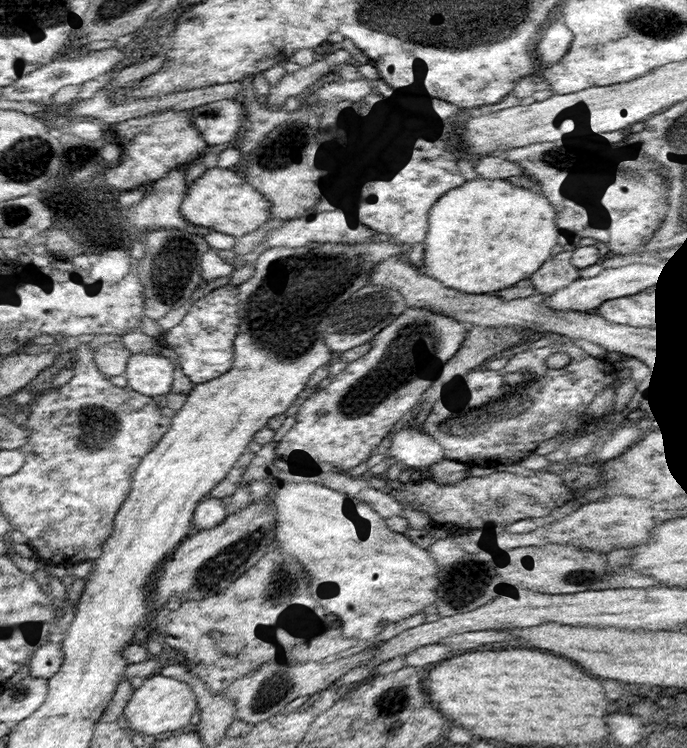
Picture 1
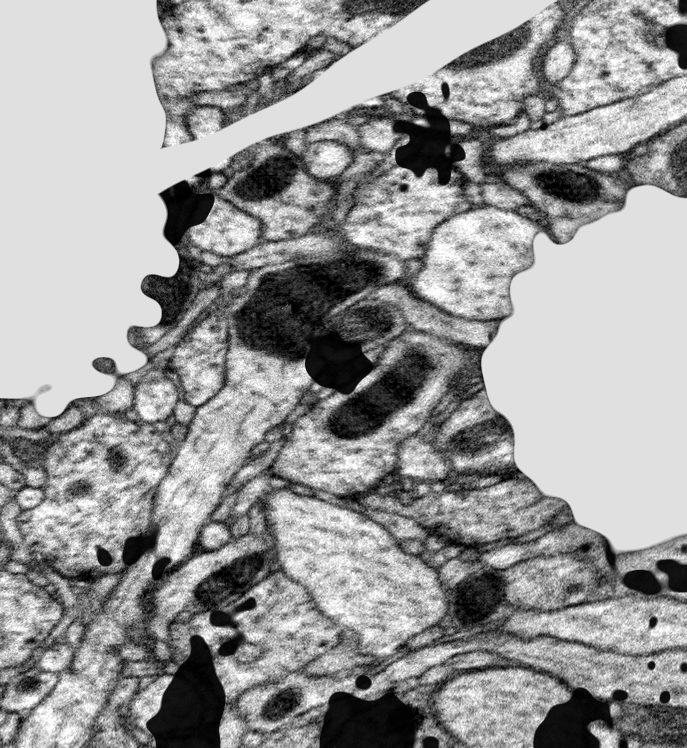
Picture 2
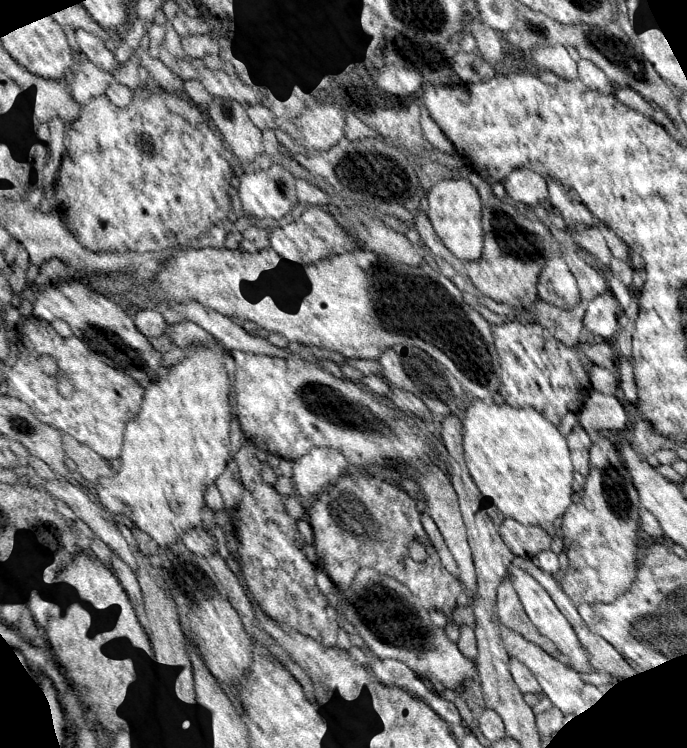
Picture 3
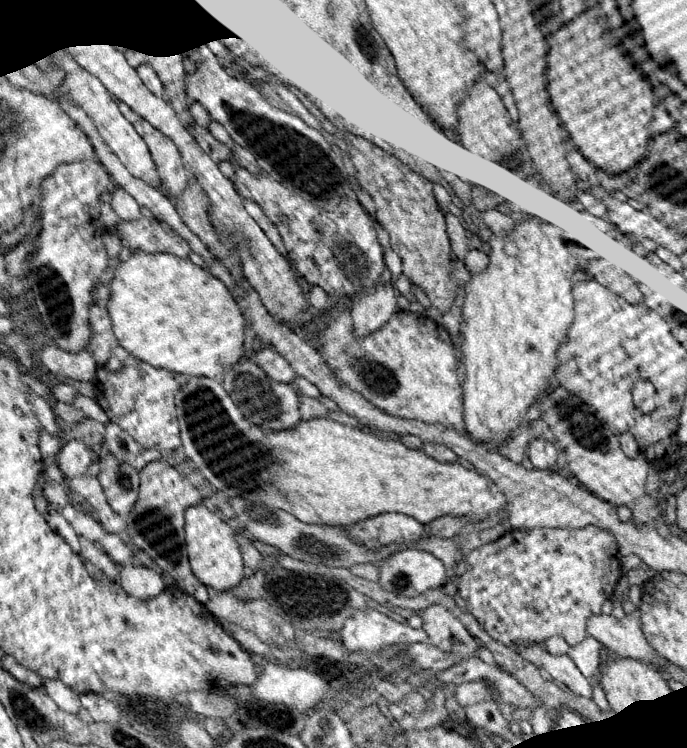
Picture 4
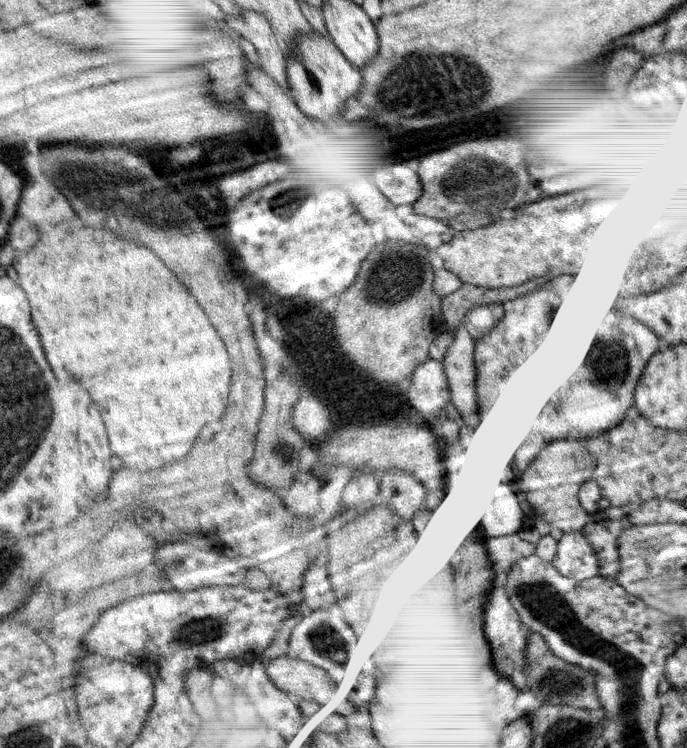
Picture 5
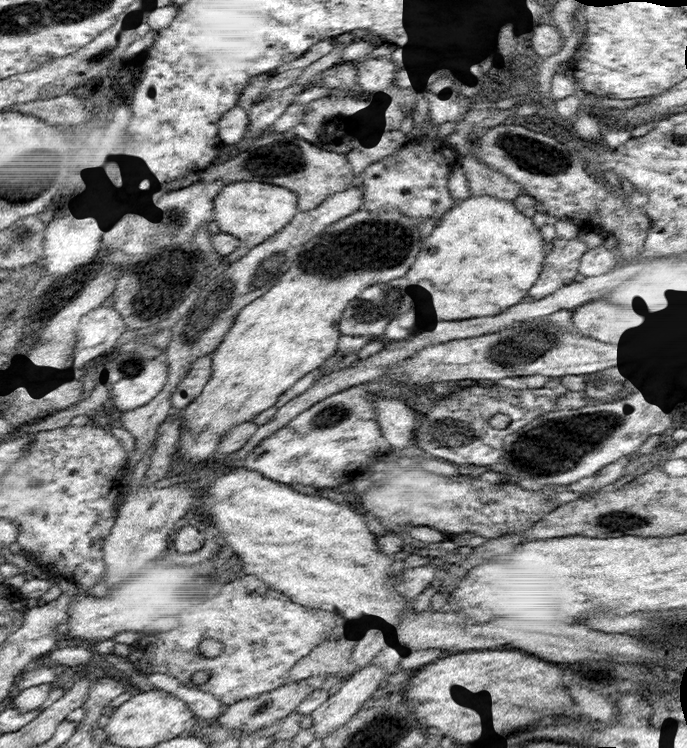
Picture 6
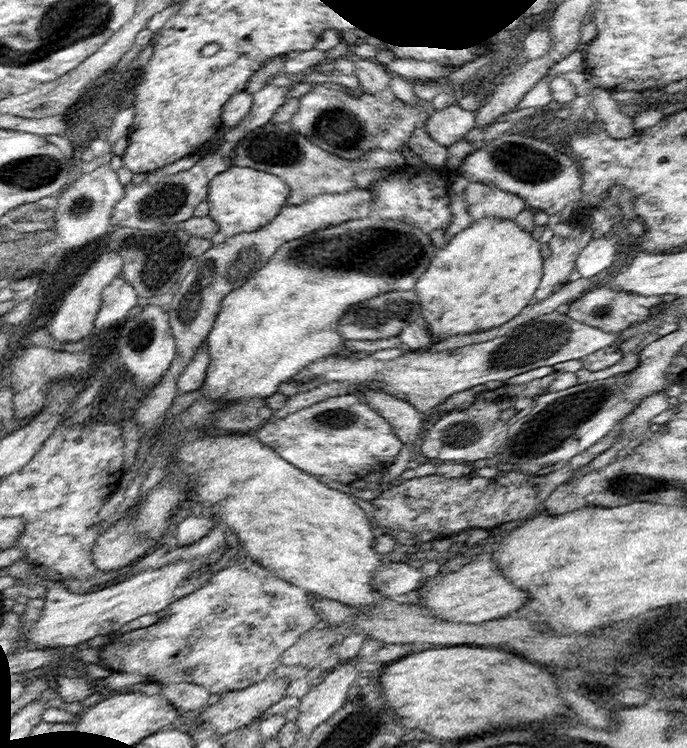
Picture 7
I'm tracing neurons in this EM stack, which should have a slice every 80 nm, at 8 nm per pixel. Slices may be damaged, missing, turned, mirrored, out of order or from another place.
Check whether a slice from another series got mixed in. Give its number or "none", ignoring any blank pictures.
5

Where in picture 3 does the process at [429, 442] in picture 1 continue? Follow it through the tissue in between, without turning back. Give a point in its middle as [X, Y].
[316, 472]

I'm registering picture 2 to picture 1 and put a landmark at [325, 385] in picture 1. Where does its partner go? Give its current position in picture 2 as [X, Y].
[321, 398]

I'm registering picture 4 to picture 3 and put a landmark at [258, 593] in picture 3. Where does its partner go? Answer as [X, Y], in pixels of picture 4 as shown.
[422, 183]

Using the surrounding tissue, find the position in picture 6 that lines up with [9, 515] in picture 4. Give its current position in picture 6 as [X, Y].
[346, 6]

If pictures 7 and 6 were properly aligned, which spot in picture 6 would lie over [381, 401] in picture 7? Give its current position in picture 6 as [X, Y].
[369, 395]

